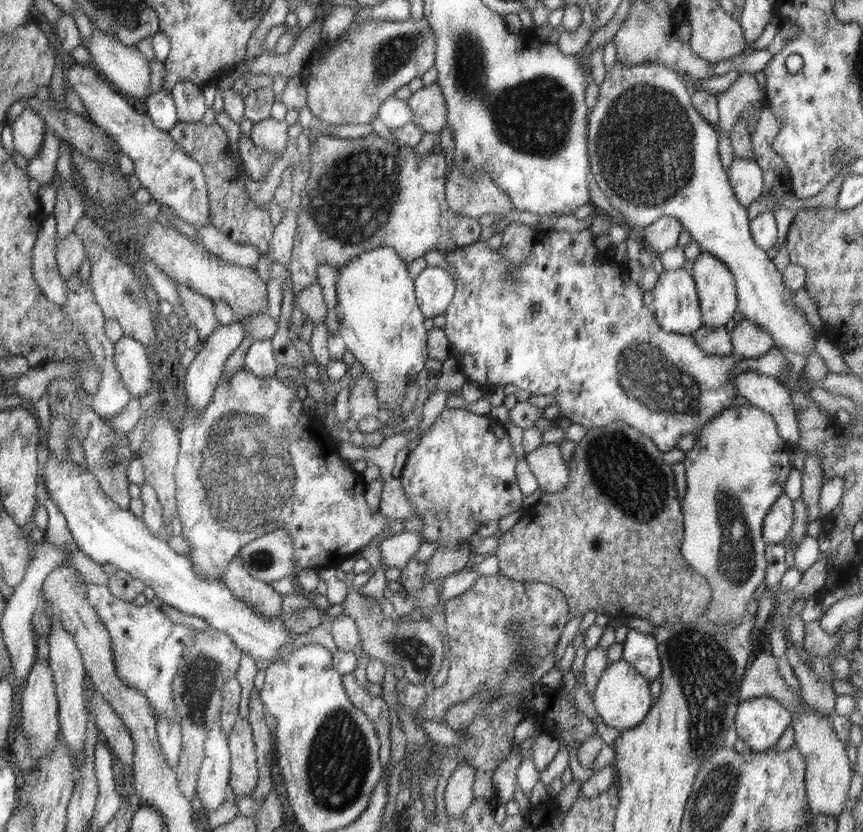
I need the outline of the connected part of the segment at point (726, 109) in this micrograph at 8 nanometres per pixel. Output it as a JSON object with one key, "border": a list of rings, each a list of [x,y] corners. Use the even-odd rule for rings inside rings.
{"border":[[[742,72],[729,89],[718,94],[719,110],[718,132],[729,136],[736,122],[740,119],[744,107],[750,103],[766,101],[766,89],[762,89],[754,74]]]}

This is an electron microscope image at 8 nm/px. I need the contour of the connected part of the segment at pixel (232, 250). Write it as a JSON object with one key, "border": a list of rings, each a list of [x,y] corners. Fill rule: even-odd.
{"border":[[[210,224],[196,228],[197,238],[202,240],[206,252],[222,258],[225,262],[244,268],[254,268],[262,257],[256,248],[231,241],[228,235]]]}

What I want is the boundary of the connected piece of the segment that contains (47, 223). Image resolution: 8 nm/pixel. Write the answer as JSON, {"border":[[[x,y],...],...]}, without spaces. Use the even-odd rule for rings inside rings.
{"border":[[[46,215],[38,235],[36,235],[36,246],[32,251],[32,270],[34,278],[51,301],[58,306],[64,305],[66,301],[65,280],[59,273],[57,260],[55,259],[56,244],[56,222],[54,215]]]}

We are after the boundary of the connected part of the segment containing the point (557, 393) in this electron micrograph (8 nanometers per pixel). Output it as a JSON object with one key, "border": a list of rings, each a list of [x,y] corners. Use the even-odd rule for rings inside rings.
{"border":[[[590,229],[580,232],[548,231],[539,234],[528,254],[528,260],[520,268],[510,268],[510,264],[500,254],[499,250],[492,250],[484,241],[470,244],[469,247],[452,248],[447,252],[446,260],[452,263],[458,273],[456,279],[457,292],[449,304],[448,310],[443,314],[446,317],[444,333],[451,345],[451,356],[458,360],[461,372],[467,381],[473,385],[484,386],[494,384],[517,386],[520,390],[528,390],[532,395],[554,396],[555,404],[561,411],[561,416],[568,418],[572,423],[582,425],[584,428],[605,427],[608,423],[626,422],[636,427],[642,434],[649,436],[662,451],[672,450],[676,441],[684,434],[698,436],[698,432],[705,424],[710,423],[714,417],[733,407],[733,399],[737,396],[736,376],[730,378],[730,372],[737,366],[734,355],[710,356],[697,345],[690,335],[667,332],[656,322],[650,310],[642,304],[644,288],[630,278],[628,270],[618,264],[608,264],[602,260],[598,248],[594,246],[594,236]]]}

